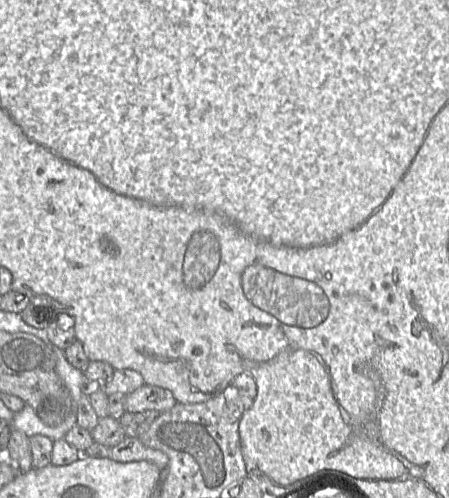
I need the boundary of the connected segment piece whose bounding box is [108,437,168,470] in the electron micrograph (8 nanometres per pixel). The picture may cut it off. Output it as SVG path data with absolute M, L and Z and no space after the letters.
M126 437L110 449L108 458L117 462L149 461L162 470L165 470L168 463L168 458L162 451L145 446L138 437Z

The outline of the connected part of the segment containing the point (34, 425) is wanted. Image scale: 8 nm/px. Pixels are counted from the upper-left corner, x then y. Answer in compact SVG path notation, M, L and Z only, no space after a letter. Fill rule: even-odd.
M26 403L21 411L14 413L11 423L14 428L22 431L28 438L40 434L53 441L64 439L65 434L74 425L77 425L76 418L72 417L72 419L66 419L57 427L48 426L38 417L33 408Z

